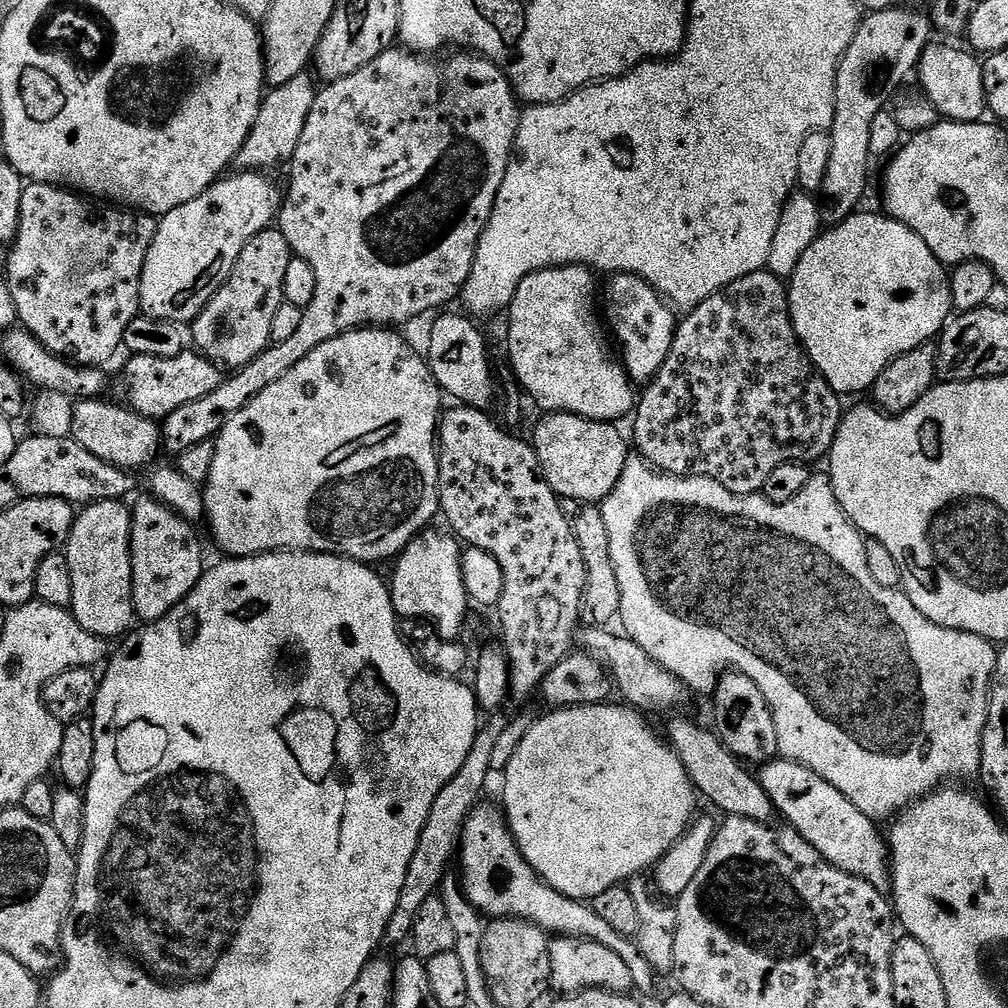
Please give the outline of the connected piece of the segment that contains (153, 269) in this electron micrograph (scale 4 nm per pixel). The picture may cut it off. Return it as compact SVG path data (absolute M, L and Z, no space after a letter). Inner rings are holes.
M251 170L236 175L240 176L229 175L217 180L205 192L198 194L198 198L186 202L186 206L178 206L178 210L170 210L165 216L159 217L154 242L142 266L140 310L143 315L181 326L195 320L210 298L214 298L214 294L218 294L218 290L230 278L246 242L250 242L250 238L264 231L277 219L282 192L276 189L275 182L267 180L267 175Z

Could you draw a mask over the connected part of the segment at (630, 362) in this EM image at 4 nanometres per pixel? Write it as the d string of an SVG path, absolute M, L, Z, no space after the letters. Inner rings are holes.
M622 272L613 275L609 280L612 281L609 282L608 289L605 292L603 289L602 292L603 319L614 337L619 359L633 385L647 386L662 370L663 363L670 354L678 325L678 316L675 316L677 313L673 305L642 278Z

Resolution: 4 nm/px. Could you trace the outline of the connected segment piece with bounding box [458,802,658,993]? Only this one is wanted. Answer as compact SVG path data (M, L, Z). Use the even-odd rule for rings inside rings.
M480 802L469 814L461 832L459 860L458 876L464 885L464 896L485 917L525 920L556 938L570 936L598 942L598 946L614 950L614 954L626 962L626 967L630 969L632 987L637 993L655 990L658 974L650 962L642 958L642 950L638 950L635 939L618 934L602 918L602 914L596 912L595 907L579 900L571 900L569 896L554 891L549 884L544 883L526 862L512 837L512 829L509 828L503 811L497 805L495 808L492 804Z

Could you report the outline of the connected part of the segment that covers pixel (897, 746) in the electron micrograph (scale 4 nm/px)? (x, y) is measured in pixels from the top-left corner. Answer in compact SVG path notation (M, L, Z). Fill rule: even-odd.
M630 458L622 470L618 486L602 501L600 513L602 518L606 518L606 531L610 533L610 558L614 562L614 574L618 574L618 590L622 590L618 620L624 623L626 635L638 642L650 658L678 677L689 693L712 694L725 669L738 671L753 679L773 712L779 755L826 778L826 782L830 782L834 790L842 790L842 794L846 794L846 798L854 802L862 814L877 822L891 821L909 804L932 795L945 782L955 781L952 780L955 776L975 777L979 773L988 697L998 655L993 641L938 626L930 622L930 618L926 618L926 614L922 614L922 610L918 610L918 606L914 606L900 588L878 586L878 582L870 578L870 569L866 566L865 537L844 515L827 475L813 475L798 498L785 504L771 504L762 494L739 496L731 493L710 477L669 476L657 471L644 459Z

